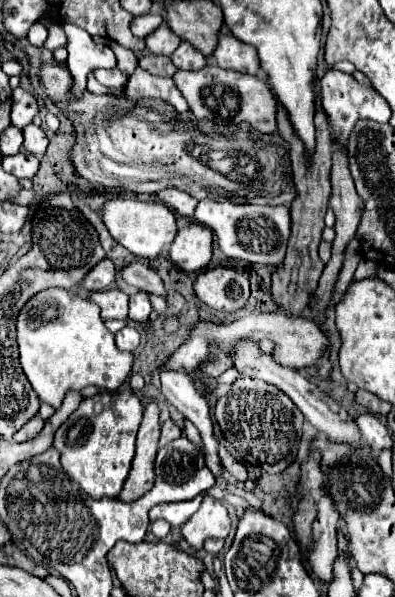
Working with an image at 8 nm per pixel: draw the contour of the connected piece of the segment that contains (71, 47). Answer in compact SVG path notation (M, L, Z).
M65 22L65 34L69 38L69 42L67 42L67 52L69 52L67 66L75 78L73 94L79 98L81 92L85 90L85 84L87 84L87 72L93 68L115 68L117 58L109 46L95 44L91 40L91 36L75 24Z

